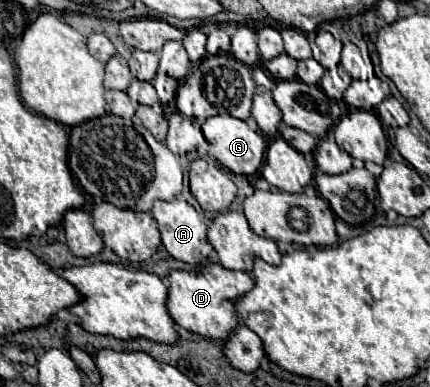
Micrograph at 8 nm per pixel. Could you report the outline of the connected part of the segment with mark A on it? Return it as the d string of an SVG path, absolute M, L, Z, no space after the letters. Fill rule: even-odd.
M177 198L173 202L163 202L163 200L157 200L153 204L153 210L151 210L157 226L159 226L159 232L161 232L161 240L163 240L163 246L165 250L175 258L175 260L181 260L181 262L187 262L187 264L203 264L207 262L209 254L213 252L213 246L207 242L207 226L203 222L203 218L197 214L197 210L183 198Z

